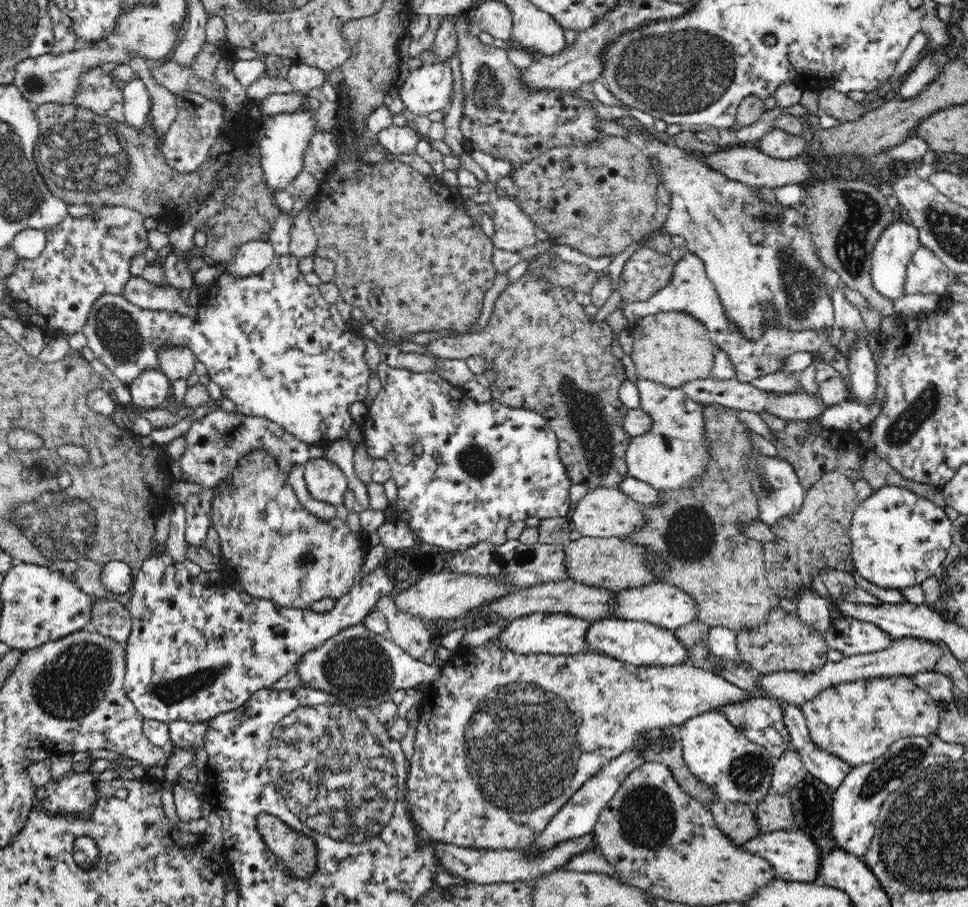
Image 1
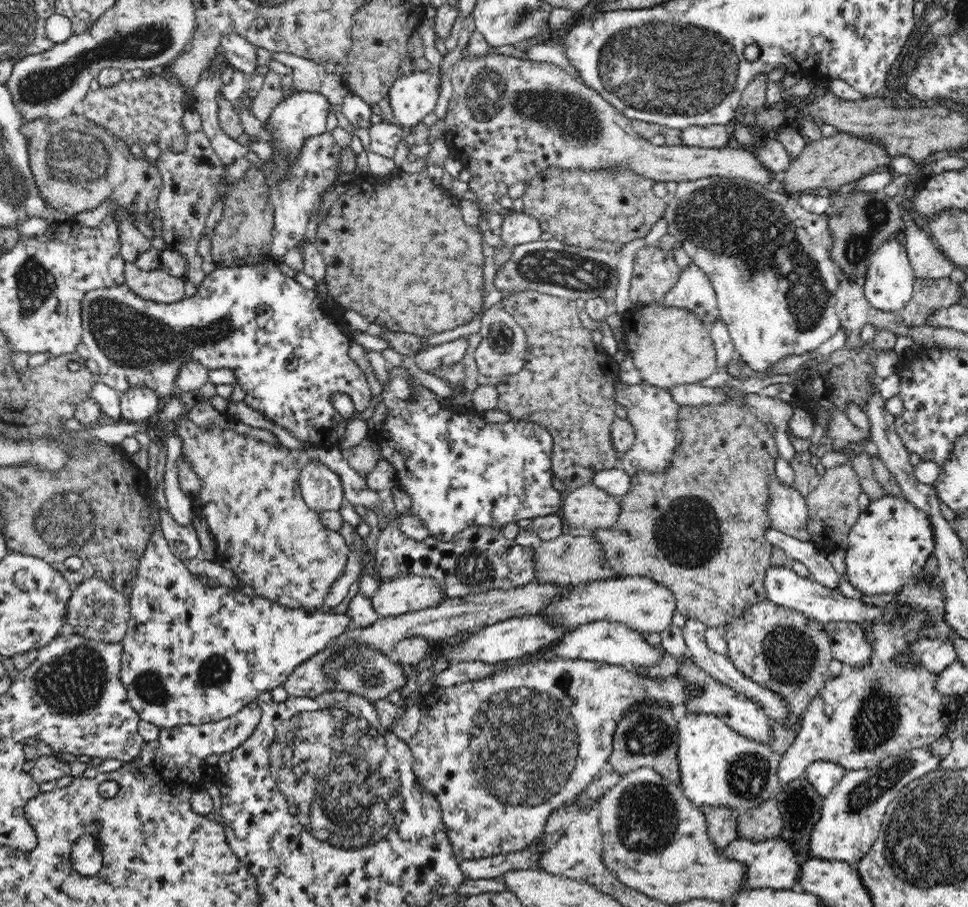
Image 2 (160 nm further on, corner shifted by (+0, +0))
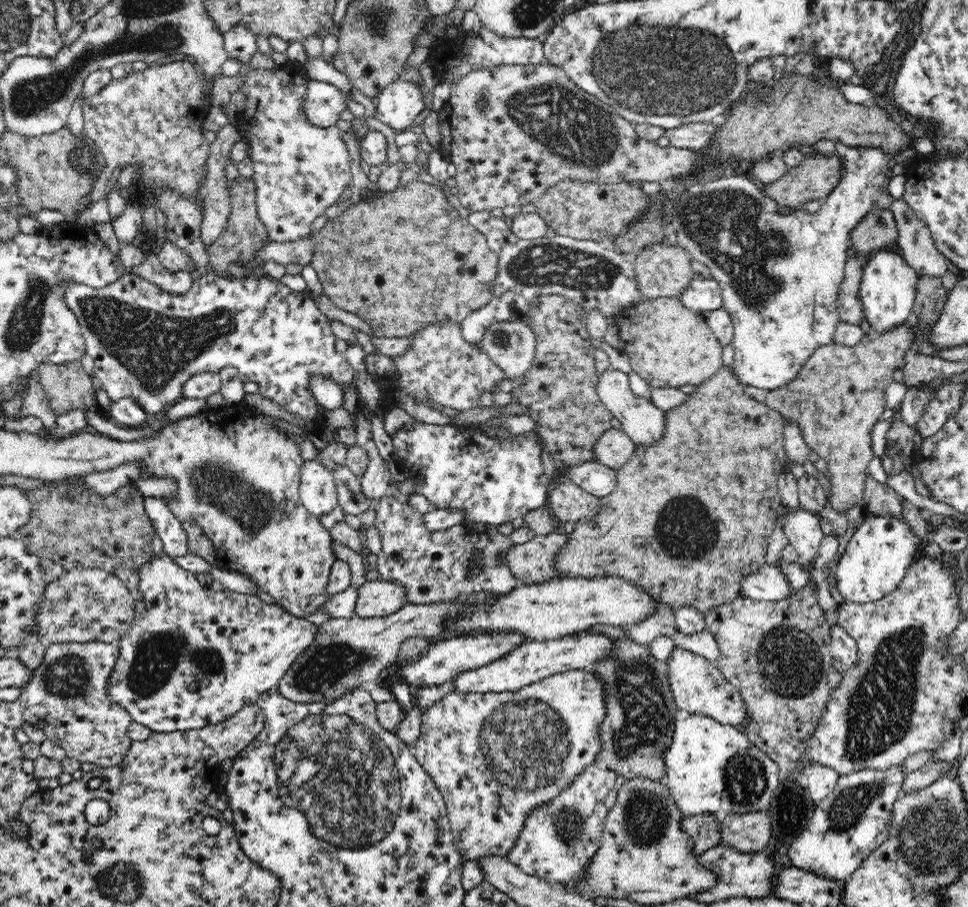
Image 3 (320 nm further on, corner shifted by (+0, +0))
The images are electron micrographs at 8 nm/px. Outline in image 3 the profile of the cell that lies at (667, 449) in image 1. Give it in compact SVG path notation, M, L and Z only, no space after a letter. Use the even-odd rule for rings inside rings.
M609 368L599 377L596 392L599 399L608 407L608 410L622 425L623 431L635 444L656 442L664 434L664 411L654 407L648 399L634 396L629 384L629 376L617 369Z

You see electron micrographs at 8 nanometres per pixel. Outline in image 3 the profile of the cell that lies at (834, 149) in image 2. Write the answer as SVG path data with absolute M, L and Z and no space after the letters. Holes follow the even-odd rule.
M815 151L808 152L808 157L800 166L790 169L785 176L779 178L776 182L764 184L761 191L766 197L776 201L778 213L787 215L798 210L803 212L806 202L811 200L822 201L834 190L834 186L840 180L841 168L842 160L836 153L832 158L824 158Z

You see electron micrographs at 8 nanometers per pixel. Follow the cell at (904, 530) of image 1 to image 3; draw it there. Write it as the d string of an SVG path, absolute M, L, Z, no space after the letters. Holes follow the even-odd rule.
M894 517L865 518L836 562L836 587L845 603L868 604L891 595L921 554L919 537L906 521Z

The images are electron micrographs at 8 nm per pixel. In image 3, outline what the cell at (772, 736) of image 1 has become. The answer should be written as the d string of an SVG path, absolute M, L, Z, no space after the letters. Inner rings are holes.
M675 647L665 664L677 709L685 710L690 715L706 716L737 728L748 719L748 710L745 709L738 689L724 678L715 661L706 660L688 650Z

